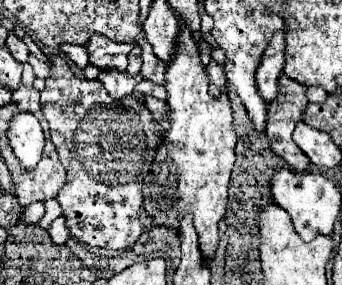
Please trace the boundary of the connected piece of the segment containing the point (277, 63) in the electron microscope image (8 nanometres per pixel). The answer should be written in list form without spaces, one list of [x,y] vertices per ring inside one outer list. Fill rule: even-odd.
[[[284,32],[276,34],[266,46],[256,70],[256,86],[260,96],[270,104],[276,100],[276,86],[284,66]]]

